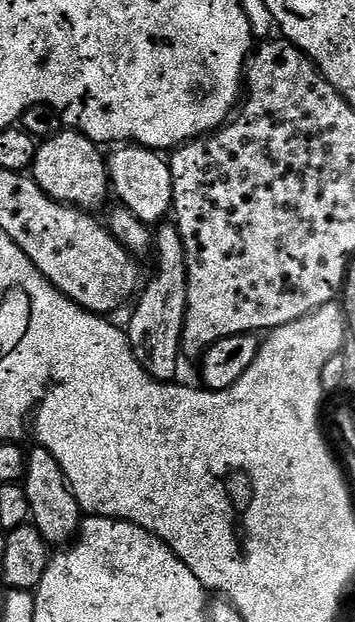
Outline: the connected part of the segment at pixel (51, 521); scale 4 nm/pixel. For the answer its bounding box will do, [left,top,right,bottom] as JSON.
[23,445,83,549]

